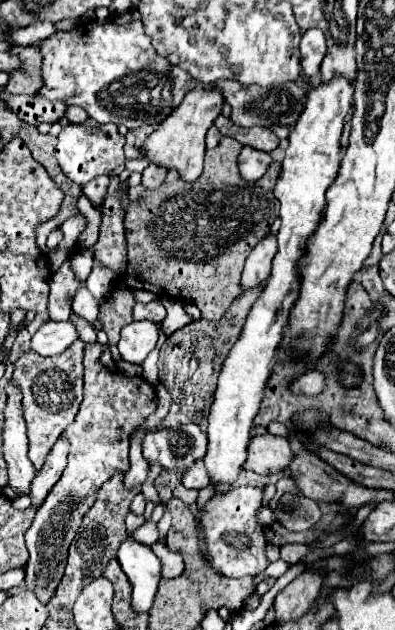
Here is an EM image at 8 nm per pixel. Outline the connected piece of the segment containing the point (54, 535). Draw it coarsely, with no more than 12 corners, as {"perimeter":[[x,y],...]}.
{"perimeter":[[84,348],[68,466],[26,532],[24,584],[48,604],[96,490],[128,470],[154,388]]}

